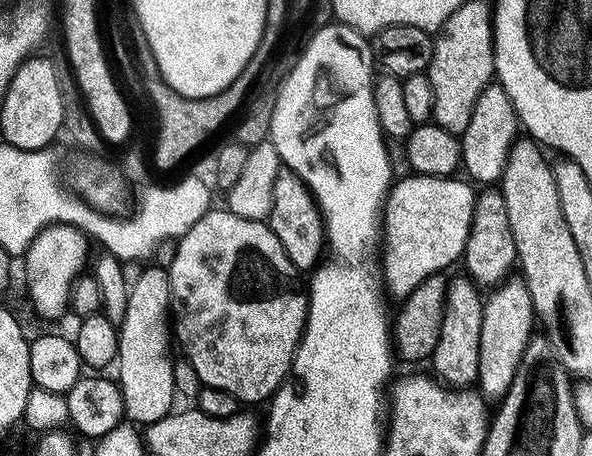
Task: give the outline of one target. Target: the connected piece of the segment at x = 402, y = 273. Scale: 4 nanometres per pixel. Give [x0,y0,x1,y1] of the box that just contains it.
[379,175,475,298]

